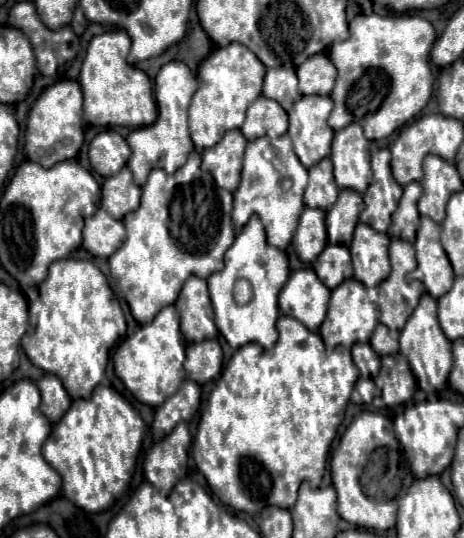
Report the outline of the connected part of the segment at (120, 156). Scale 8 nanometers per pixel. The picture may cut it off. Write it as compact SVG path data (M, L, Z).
M102 131L98 133L88 149L88 157L90 157L90 165L96 173L100 173L102 177L112 177L116 175L130 157L130 149L128 143L124 145L124 137L118 135L116 131Z

